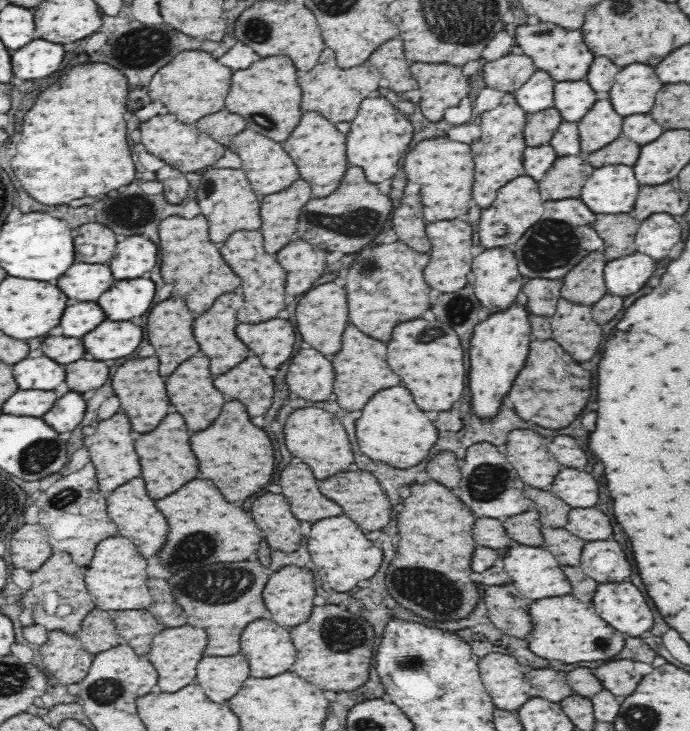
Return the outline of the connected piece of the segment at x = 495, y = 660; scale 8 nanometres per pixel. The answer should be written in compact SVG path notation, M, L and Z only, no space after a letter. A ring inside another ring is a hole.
M492 651L478 661L481 681L492 696L496 708L516 710L530 698L530 684L516 658Z

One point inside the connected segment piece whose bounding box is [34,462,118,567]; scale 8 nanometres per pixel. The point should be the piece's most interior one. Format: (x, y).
(69, 509)

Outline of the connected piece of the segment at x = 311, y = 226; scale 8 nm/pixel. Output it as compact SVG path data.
M356 166L348 168L342 184L336 192L326 198L314 198L304 204L300 211L298 224L298 238L320 247L327 253L340 251L344 254L354 254L364 248L372 238L382 231L388 224L388 216L392 212L392 202L388 196L382 196L376 184L370 184L364 172Z

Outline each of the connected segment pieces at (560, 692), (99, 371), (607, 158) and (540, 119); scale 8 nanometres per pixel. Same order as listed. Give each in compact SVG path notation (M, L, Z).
M550 668L534 670L530 676L530 684L532 684L532 696L540 696L552 702L560 702L566 696L574 694L564 680L564 672L554 672Z
M78 360L74 364L66 364L66 382L74 392L86 392L100 388L106 384L110 370L104 362L98 360Z
M618 138L598 152L581 152L580 158L594 168L602 168L602 166L608 166L608 164L632 166L638 158L638 152L640 152L640 146L636 142L632 142L628 138Z
M556 107L548 108L544 112L527 113L523 132L526 144L531 147L548 144L563 121L560 116Z

